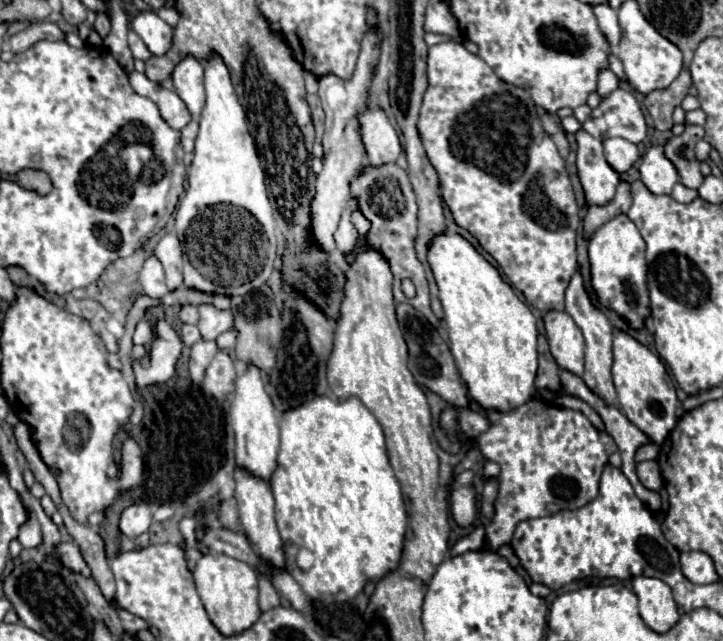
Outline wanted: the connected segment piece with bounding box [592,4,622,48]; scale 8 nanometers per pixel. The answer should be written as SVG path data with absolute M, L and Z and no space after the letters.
M594 4L594 6L592 6L592 12L594 12L594 16L596 16L596 20L598 20L598 26L600 26L600 30L604 32L608 44L610 44L612 48L616 48L622 36L617 12L612 10L608 4Z

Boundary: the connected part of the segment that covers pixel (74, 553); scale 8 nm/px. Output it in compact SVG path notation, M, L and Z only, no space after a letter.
M62 542L62 544L58 544L54 548L54 556L60 558L64 562L64 566L68 566L70 570L74 570L78 574L88 570L86 562L84 562L84 558L82 558L82 554L80 554L80 550L78 550L78 546L74 542L68 542L68 544Z

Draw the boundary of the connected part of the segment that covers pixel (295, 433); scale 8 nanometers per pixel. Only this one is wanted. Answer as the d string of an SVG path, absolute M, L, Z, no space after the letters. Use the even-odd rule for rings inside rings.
M316 396L308 404L284 412L280 416L278 468L270 478L270 488L276 500L276 522L284 542L286 570L312 600L326 604L348 602L368 580L382 578L398 566L408 522L406 504L386 454L382 426L360 400ZM302 546L316 556L316 562L308 572L302 572L294 562L294 556Z

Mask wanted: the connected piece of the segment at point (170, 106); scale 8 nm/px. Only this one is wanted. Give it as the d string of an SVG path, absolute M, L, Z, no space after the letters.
M130 72L130 84L134 86L134 90L140 94L140 96L146 96L150 98L158 108L160 108L160 114L162 118L176 130L182 130L190 120L192 120L192 114L188 112L188 108L184 108L184 102L180 100L180 96L172 90L166 90L162 88L160 84L156 82L150 82L144 74L140 72Z

